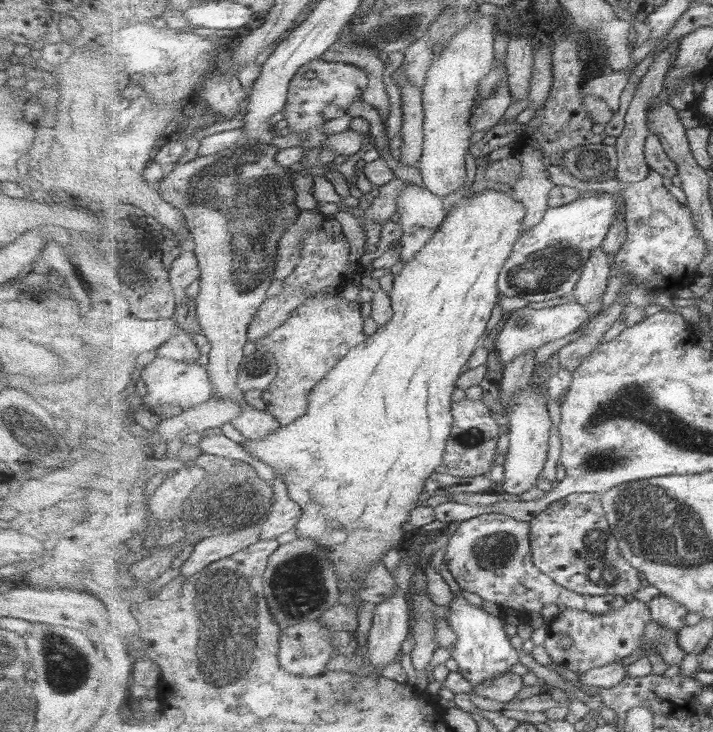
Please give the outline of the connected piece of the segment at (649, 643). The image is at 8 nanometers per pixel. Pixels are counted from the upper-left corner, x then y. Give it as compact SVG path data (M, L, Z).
M651 620L645 629L643 643L634 654L634 659L642 655L647 657L651 652L659 652L669 666L680 664L681 660L687 656L687 652L679 645L678 638L679 633L675 629L669 629L659 621Z

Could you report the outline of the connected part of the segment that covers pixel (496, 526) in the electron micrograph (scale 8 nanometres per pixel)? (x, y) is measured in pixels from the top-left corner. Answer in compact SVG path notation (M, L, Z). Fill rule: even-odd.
M492 513L474 517L461 523L454 532L446 549L444 562L461 589L475 593L487 604L491 602L495 606L513 608L517 612L525 610L529 616L533 612L539 613L545 604L563 604L567 609L585 610L595 615L603 615L621 608L629 601L629 598L614 595L578 594L554 582L553 578L544 574L544 571L537 568L536 563L533 562L531 533L532 528L529 523L509 517L507 514Z

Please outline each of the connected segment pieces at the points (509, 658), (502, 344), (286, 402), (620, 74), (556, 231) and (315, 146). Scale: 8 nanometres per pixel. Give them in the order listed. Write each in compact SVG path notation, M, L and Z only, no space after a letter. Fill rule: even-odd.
M462 597L452 598L448 606L450 613L446 616L446 621L456 634L455 643L451 646L451 656L459 663L458 672L472 687L511 671L513 665L520 662L519 650L511 644L511 637L505 632L506 623L496 611L489 613L481 605L471 604Z
M567 302L542 309L525 307L519 308L519 310L513 310L510 313L509 320L507 320L507 324L505 324L505 328L497 336L497 340L495 340L494 348L498 350L499 362L504 367L507 367L507 363L513 361L515 357L523 355L525 351L529 351L529 349L536 350L537 348L541 348L541 346L545 346L551 340L565 338L567 334L575 332L581 324L585 324L589 320L589 316L592 315L579 302Z
M334 293L333 297L327 298L320 298L319 295L308 297L303 304L293 310L292 315L285 321L285 324L275 328L271 333L267 333L267 335L255 342L257 350L271 353L277 359L278 375L262 391L262 396L265 402L265 409L271 414L275 414L277 420L283 426L293 424L295 420L307 414L308 398L312 394L312 390L328 376L340 360L343 360L349 354L351 349L359 346L369 337L363 334L363 324L365 324L364 317L361 316L363 311L362 303L349 301L340 293Z
M626 70L607 71L604 75L587 81L579 92L582 96L595 96L604 101L614 115L618 111L619 96L628 77L629 72Z
M611 193L577 198L571 204L549 207L543 222L520 236L501 271L500 292L505 297L519 296L529 302L573 294L592 251L604 245L605 237L613 229L613 221L621 213L621 204Z
M323 58L308 62L296 73L295 78L291 81L288 102L283 116L287 120L291 132L307 133L307 140L301 144L301 147L309 149L309 152L305 152L305 158L301 160L301 164L305 168L307 166L312 171L316 171L323 165L335 160L338 155L331 148L325 148L325 141L331 136L331 134L323 132L323 127L329 122L321 116L321 111L323 111L325 105L333 104L347 110L355 100L361 99L369 81L369 74L361 66L355 66L353 63L329 62L323 60ZM309 70L315 72L314 78L305 76Z

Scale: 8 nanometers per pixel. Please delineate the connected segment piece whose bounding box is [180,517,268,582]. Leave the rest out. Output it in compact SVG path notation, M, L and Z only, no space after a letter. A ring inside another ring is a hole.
M268 517L259 520L252 526L231 533L215 535L197 542L190 557L181 565L180 572L184 577L184 582L219 559L230 557L240 550L249 548L251 544L255 544L261 539L261 532L267 520Z

